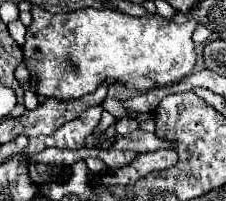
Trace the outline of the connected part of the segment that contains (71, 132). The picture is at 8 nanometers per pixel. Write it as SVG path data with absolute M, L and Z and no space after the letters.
M93 106L85 110L85 116L79 116L71 122L67 122L65 126L61 126L61 130L57 130L57 134L53 136L41 136L41 138L31 138L27 148L49 148L49 146L57 146L57 148L83 148L85 146L85 138L97 128L97 122L101 120L103 108L101 106Z

